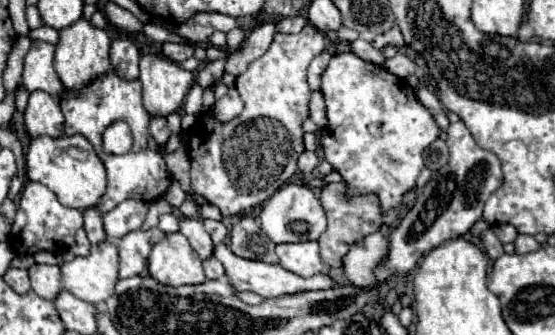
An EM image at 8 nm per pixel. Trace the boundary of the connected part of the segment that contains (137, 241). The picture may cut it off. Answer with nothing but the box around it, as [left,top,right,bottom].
[118,228,166,278]

